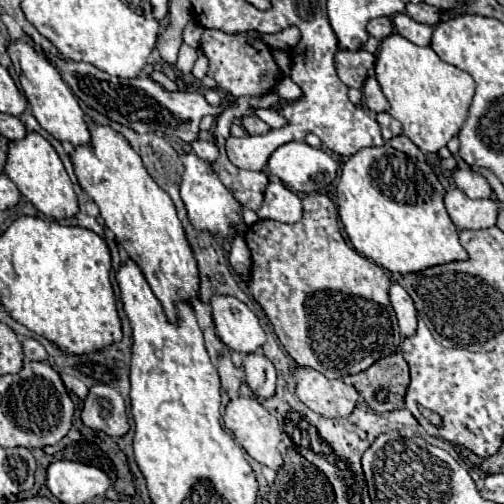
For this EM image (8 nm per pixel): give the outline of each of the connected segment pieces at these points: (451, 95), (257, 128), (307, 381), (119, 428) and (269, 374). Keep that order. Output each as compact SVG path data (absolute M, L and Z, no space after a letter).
M391 34L381 42L375 78L391 104L389 114L401 122L403 134L423 152L437 152L459 134L475 92L475 80L465 70L443 62L431 46L415 46L399 34Z
M245 116L243 118L243 128L249 132L249 134L265 134L271 130L269 124L265 124L261 118L255 118L255 116Z
M305 366L295 368L297 396L313 412L335 418L347 416L357 404L357 390L343 380L329 380L321 372Z
M105 384L89 388L87 398L83 400L81 420L87 428L105 432L111 438L125 436L129 430L125 402L121 394Z
M247 354L243 360L243 370L249 388L255 392L257 398L275 396L275 368L263 354Z

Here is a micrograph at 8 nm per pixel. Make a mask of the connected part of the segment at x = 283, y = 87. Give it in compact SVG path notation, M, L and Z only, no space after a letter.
M285 76L285 78L277 84L275 94L277 94L281 100L285 100L285 102L295 102L295 100L301 100L301 96L303 96L301 88L299 88L289 76Z

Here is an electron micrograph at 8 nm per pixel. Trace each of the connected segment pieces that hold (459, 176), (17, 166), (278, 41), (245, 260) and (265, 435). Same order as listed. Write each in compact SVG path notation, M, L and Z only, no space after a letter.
M457 168L453 172L453 180L455 180L457 188L463 190L469 198L489 198L493 194L489 182L481 174L477 174L469 168L465 168L465 170Z
M27 132L27 136L23 140L9 142L5 174L17 184L19 192L23 196L27 196L27 200L45 216L61 220L61 218L71 218L79 212L77 196L75 196L73 184L71 184L65 168L63 168L63 162L59 160L55 148L41 134Z
M287 28L279 34L267 34L263 36L263 40L271 46L271 48L281 48L283 52L289 52L291 48L295 48L301 40L301 32L297 32L297 28Z
M237 236L233 240L229 262L237 274L249 274L251 272L251 254L249 254L249 248L241 236Z
M247 396L233 398L225 408L223 422L233 432L235 440L247 450L247 454L253 460L257 460L257 462L261 462L261 464L265 464L265 466L269 466L273 470L277 470L283 464L283 456L279 452L279 438L281 438L279 436L281 434L279 424L255 398L247 398Z

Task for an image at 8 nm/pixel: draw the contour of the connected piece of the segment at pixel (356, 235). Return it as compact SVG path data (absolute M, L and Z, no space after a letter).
M389 144L353 154L337 184L337 210L353 248L391 274L419 272L429 266L465 260L457 228L443 204L443 186L427 162L413 160Z

